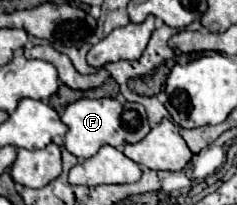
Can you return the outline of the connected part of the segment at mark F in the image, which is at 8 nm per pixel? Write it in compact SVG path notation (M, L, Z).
M109 97L107 99L79 99L67 105L61 119L69 127L69 131L65 133L65 149L73 153L77 159L93 157L103 145L121 149L129 143L143 141L151 131L145 109L137 105L135 111L129 111L117 99L109 99Z

